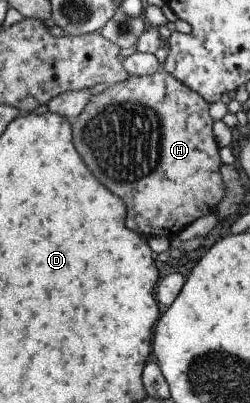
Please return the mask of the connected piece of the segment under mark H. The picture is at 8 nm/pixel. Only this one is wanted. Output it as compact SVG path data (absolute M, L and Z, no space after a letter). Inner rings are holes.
M158 70L148 76L128 76L92 95L81 113L71 120L72 142L92 176L126 204L126 228L145 238L164 236L170 240L196 218L214 212L223 197L219 147L208 115L208 105L199 94Z

